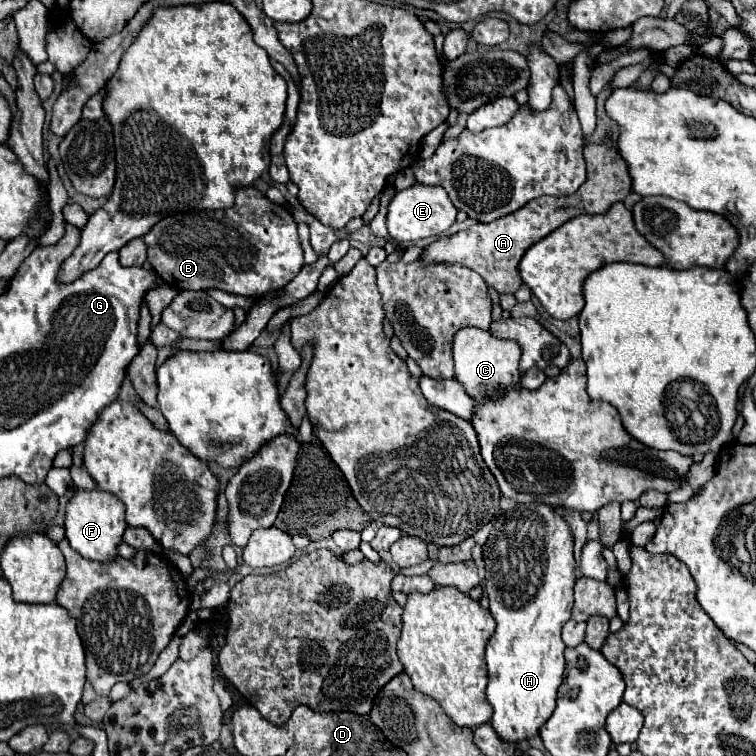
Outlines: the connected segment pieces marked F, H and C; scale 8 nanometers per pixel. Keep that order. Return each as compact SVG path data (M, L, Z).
M76 490L74 498L68 502L66 508L66 522L64 522L66 538L70 546L84 558L100 564L112 564L118 560L118 546L124 542L122 536L128 526L124 516L126 516L126 508L116 496L110 496L108 492L102 490L94 490L94 492Z
M516 504L504 516L500 516L482 546L486 564L486 594L490 598L490 612L496 620L496 632L486 646L488 686L486 698L492 706L492 728L500 740L508 744L520 744L538 736L538 730L556 706L556 692L564 674L564 642L560 632L570 620L572 612L572 588L576 582L572 532L562 516L554 514L554 508L544 504Z
M460 328L454 334L452 342L452 358L454 358L454 380L464 388L464 392L474 402L484 402L486 398L498 398L510 386L520 382L518 360L520 350L514 342L504 342L494 338L490 332L480 328Z

